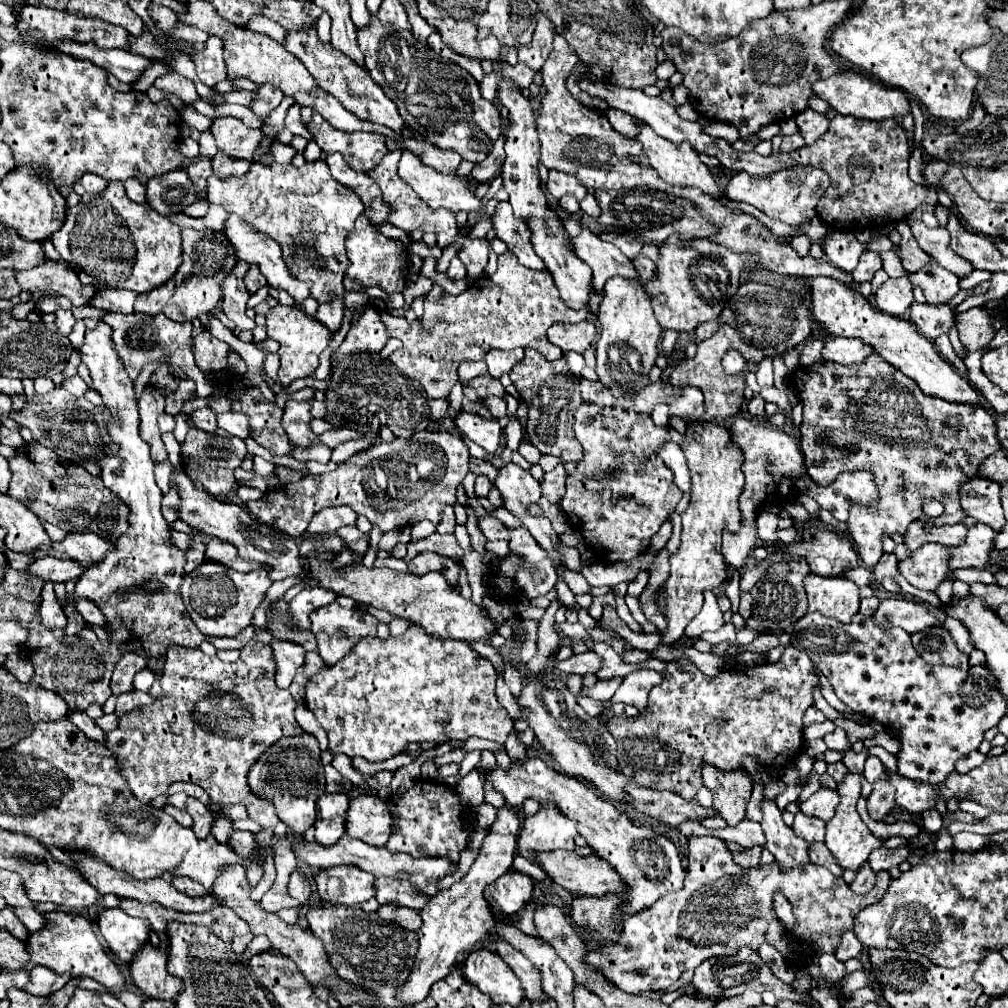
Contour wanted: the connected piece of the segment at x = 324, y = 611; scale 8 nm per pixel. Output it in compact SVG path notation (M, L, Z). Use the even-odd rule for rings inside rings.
M337 601L331 605L325 605L317 611L311 613L311 631L317 639L317 649L319 649L319 657L327 663L327 665L335 665L337 661L341 661L347 653L351 653L351 649L365 637L375 635L377 633L377 619L373 615L369 615L367 611L355 607L355 609L343 609Z

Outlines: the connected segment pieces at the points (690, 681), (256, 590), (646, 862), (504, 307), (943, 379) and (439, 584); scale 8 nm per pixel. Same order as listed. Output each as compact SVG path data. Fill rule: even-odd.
M785 647L779 663L755 665L755 667L727 667L717 677L703 675L693 661L681 657L669 661L661 673L663 681L651 689L649 705L637 717L607 717L607 729L617 741L617 773L635 779L637 787L649 789L667 789L683 799L695 799L695 793L703 787L701 767L713 765L719 771L737 771L743 769L743 757L755 757L761 767L775 771L773 767L787 767L803 751L803 713L813 703L813 687L819 683L813 663L807 653Z
M205 561L183 577L181 597L185 601L185 613L191 617L191 621L197 625L201 633L235 637L249 625L253 611L261 605L269 585L271 579L263 569L257 569L253 573L237 573L223 565Z
M531 759L525 765L513 765L509 773L495 769L491 773L483 773L483 777L499 791L503 793L505 801L511 807L521 807L527 799L535 799L539 805L555 803L555 807L569 819L577 821L579 835L587 841L587 845L605 861L609 861L617 873L627 881L631 889L629 903L619 907L619 915L615 915L615 921L619 921L619 929L623 929L621 915L633 915L639 913L645 907L651 907L659 897L671 891L683 889L685 871L681 867L679 851L677 847L661 833L655 833L651 827L637 827L627 817L627 813L619 813L615 805L609 801L603 801L589 789L585 783L561 775L547 767L541 759Z
M509 251L499 255L495 277L477 281L477 289L467 289L453 297L434 284L424 298L423 315L413 323L405 317L393 316L385 309L379 309L387 335L397 337L403 343L395 353L397 357L391 357L393 363L399 363L397 369L401 369L401 373L417 379L431 399L449 395L451 387L459 381L457 365L463 359L483 359L491 349L533 347L549 361L559 359L563 353L547 341L545 331L557 321L583 321L587 319L587 313L587 309L567 309L559 299L551 273L523 269ZM429 319L433 319L431 325L427 325ZM435 321L439 321L439 325L435 325Z
M797 277L799 283L809 287L811 293L811 315L813 321L819 323L823 331L833 337L853 337L861 339L865 345L871 345L883 359L887 359L893 367L901 373L911 377L923 393L929 397L939 397L945 401L959 401L959 403L975 403L979 401L977 391L967 385L967 381L939 355L933 341L923 337L915 325L907 319L891 317L873 309L873 305L855 289L829 279L829 277Z
M309 553L307 559L311 563L311 577L319 579L321 587L331 589L335 593L347 595L355 599L357 603L367 603L371 607L383 609L391 613L393 617L407 619L409 623L415 623L425 629L427 635L435 639L457 639L457 641L485 641L491 633L495 633L495 621L489 617L489 611L475 605L473 601L467 601L461 597L459 589L453 589L443 575L439 573L425 573L425 575L413 575L413 573L399 573L391 569L367 569L363 565L337 573L335 567L329 563L329 559L335 553Z

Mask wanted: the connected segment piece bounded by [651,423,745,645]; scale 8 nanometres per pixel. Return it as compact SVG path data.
M689 423L687 433L683 435L681 449L691 473L691 501L681 515L683 535L677 553L671 555L669 577L651 595L653 601L665 601L663 617L667 621L667 627L659 631L661 645L673 645L675 641L679 641L685 635L685 627L689 625L689 621L699 613L703 605L703 593L721 587L729 579L729 567L721 553L721 537L723 531L737 533L741 527L741 511L737 499L745 485L745 477L741 471L743 453L735 445L731 445L729 431L721 425L711 423Z

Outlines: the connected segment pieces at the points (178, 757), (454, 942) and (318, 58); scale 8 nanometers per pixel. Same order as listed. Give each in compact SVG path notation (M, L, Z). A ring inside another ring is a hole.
M249 641L241 649L237 663L223 663L219 657L209 657L201 649L187 649L181 645L169 645L165 651L165 673L161 687L167 697L155 701L149 707L135 709L127 717L119 719L119 727L107 733L107 747L119 761L117 767L123 773L131 793L141 803L151 803L157 795L165 793L173 781L195 783L205 789L205 793L221 805L241 803L245 805L249 819L261 825L261 829L275 827L279 817L271 801L255 797L247 789L247 769L255 763L255 757L269 749L277 739L299 735L301 727L295 721L295 699L287 689L275 685L275 661L269 643Z
M509 807L499 809L497 819L491 825L491 829L483 841L483 847L481 847L475 863L471 865L469 873L459 883L453 883L447 891L441 891L439 895L435 895L429 901L429 905L421 911L423 925L417 933L419 949L415 955L415 965L413 965L413 971L407 977L407 981L397 989L397 999L405 1005L415 1005L415 1003L423 1001L429 995L431 985L435 981L445 979L453 971L455 961L459 961L459 957L463 957L467 951L471 951L475 947L475 943L495 927L491 909L483 901L483 889L497 877L505 875L507 865L513 863L515 841L519 837L519 825L521 825L521 821L519 821L517 813L513 813Z
M303 29L299 33L289 31L287 41L285 41L285 49L289 53L293 53L295 57L299 57L299 61L307 67L307 71L313 75L317 85L323 87L327 93L331 93L347 111L351 111L353 115L357 115L363 121L385 125L401 135L405 125L403 125L403 119L397 111L397 105L383 93L383 89L379 89L379 85L375 85L375 81L371 81L371 75L365 69L359 69L355 63L347 61L347 57L343 57L331 45L323 45L317 39L315 29L311 29L311 33L303 33Z

